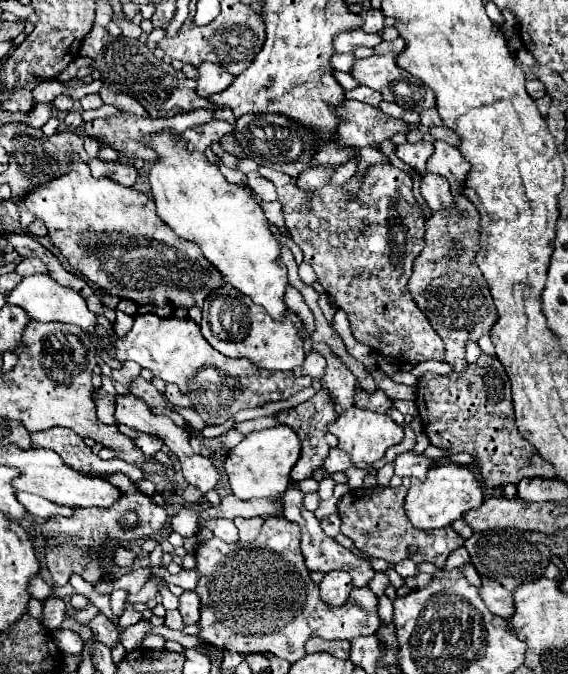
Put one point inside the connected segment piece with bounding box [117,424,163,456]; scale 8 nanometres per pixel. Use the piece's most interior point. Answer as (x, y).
(149, 444)

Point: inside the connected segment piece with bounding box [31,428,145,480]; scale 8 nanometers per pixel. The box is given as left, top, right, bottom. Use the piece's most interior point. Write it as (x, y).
(70, 446)

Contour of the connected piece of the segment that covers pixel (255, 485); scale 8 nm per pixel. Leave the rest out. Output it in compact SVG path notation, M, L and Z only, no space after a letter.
M281 424L247 434L227 454L227 458L223 462L223 468L229 476L231 492L241 500L251 500L251 498L275 500L275 498L283 496L285 488L289 488L289 482L291 482L289 472L299 458L299 450L301 450L301 442L299 442L297 434L291 428L281 426Z

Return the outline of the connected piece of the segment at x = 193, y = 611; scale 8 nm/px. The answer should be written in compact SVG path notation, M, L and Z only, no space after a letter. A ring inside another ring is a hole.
M183 592L179 598L179 612L185 624L197 624L199 620L199 596L195 592Z

